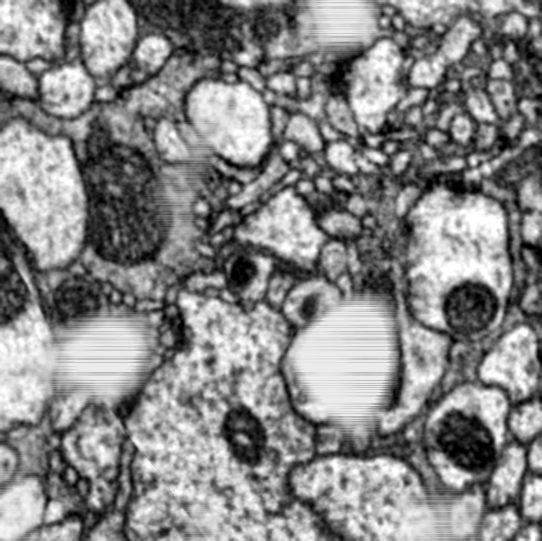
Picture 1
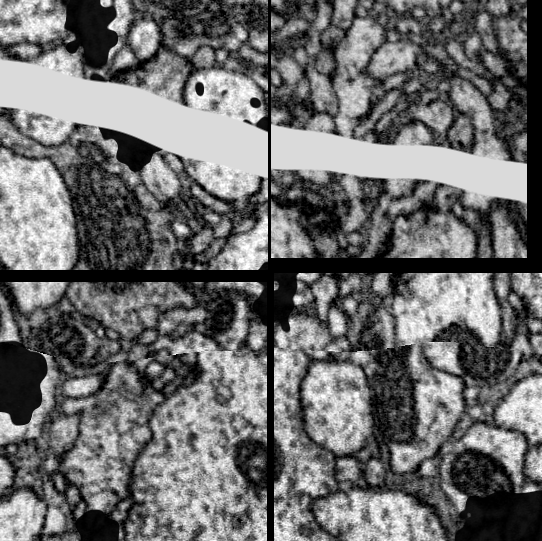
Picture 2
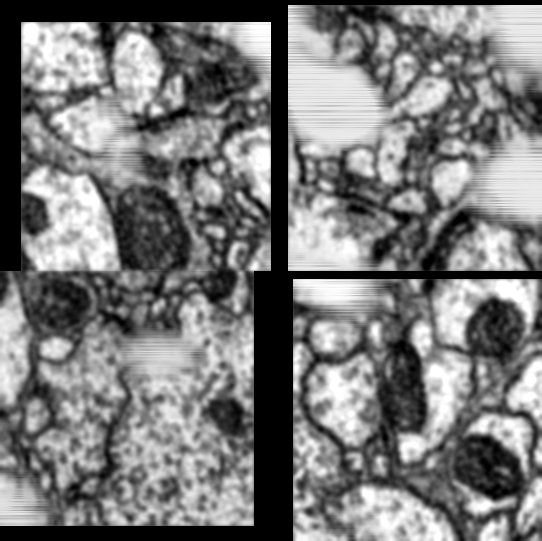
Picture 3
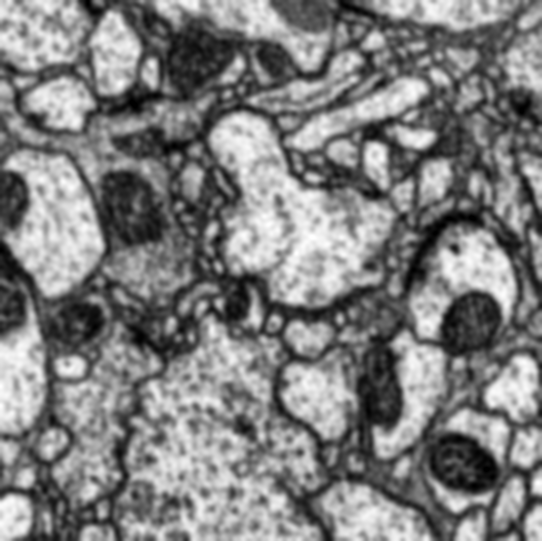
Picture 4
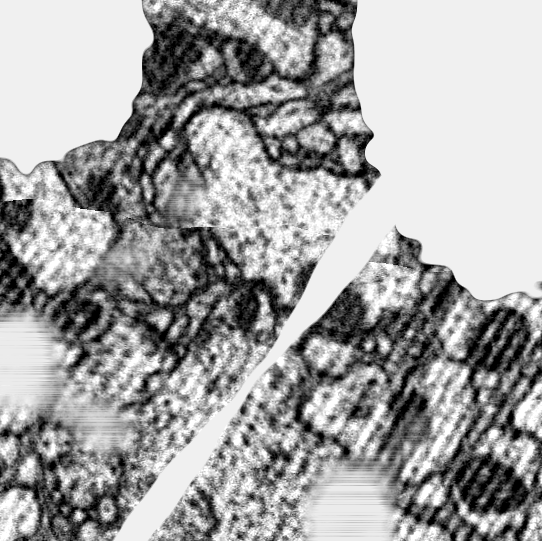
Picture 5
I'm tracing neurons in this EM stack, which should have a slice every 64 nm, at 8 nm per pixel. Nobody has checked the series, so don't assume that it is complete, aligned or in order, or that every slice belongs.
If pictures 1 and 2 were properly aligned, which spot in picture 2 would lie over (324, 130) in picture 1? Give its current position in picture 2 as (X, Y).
(306, 107)

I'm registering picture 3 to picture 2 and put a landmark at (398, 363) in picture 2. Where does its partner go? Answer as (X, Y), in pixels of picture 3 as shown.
(409, 344)

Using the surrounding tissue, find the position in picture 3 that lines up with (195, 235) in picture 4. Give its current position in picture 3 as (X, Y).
(216, 257)

